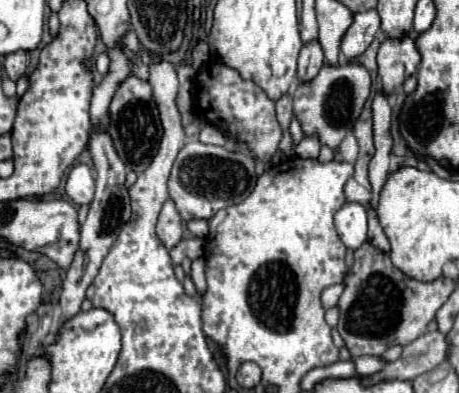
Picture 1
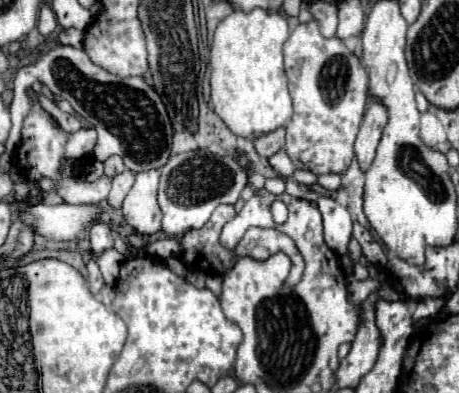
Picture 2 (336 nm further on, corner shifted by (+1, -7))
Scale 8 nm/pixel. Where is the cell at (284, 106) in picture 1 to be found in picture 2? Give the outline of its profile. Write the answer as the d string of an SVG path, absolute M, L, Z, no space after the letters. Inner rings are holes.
M277 128L275 132L269 132L269 134L263 134L259 138L253 140L253 146L257 150L259 156L273 156L279 148L283 148L285 144L285 128Z

